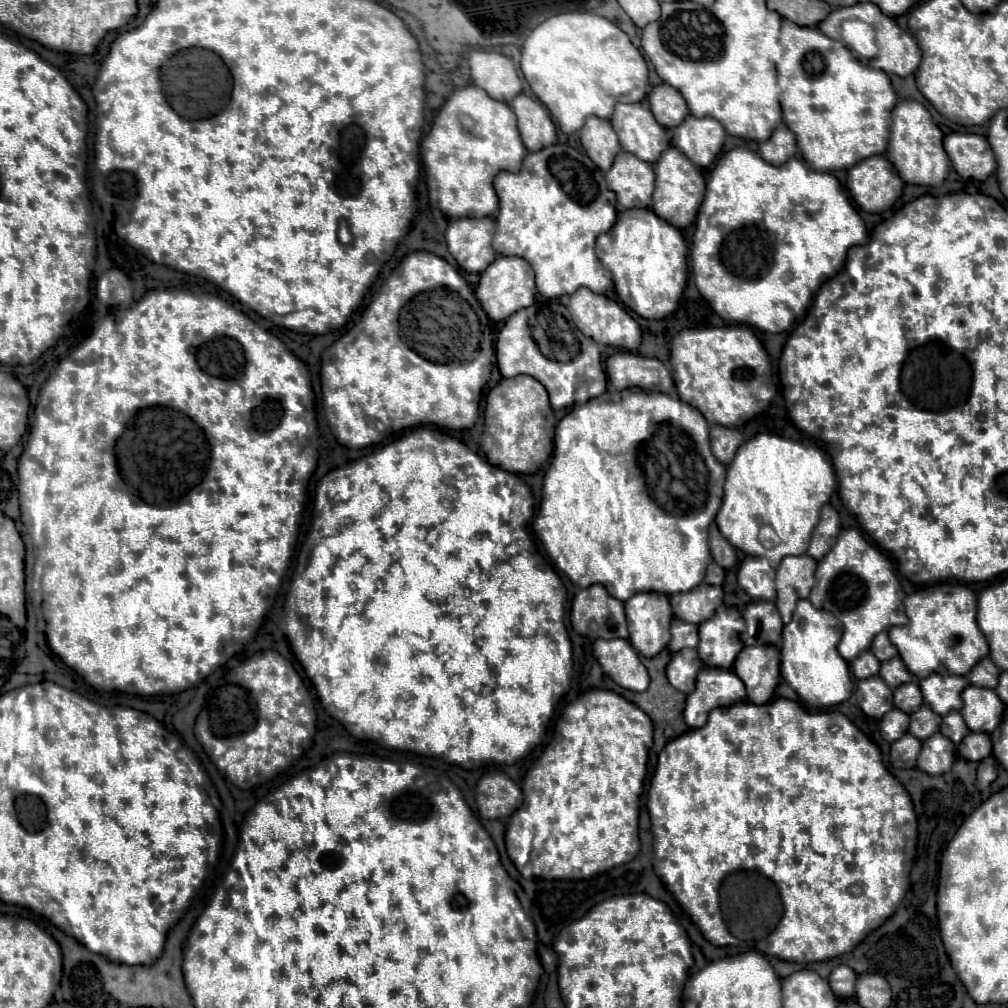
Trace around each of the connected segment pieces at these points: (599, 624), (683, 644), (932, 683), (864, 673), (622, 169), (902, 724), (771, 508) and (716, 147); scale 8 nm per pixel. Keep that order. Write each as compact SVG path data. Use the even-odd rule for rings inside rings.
M603 586L579 590L571 604L571 626L587 638L627 638L623 602L609 596ZM591 620L595 630L591 630Z
M673 618L671 622L671 642L669 642L669 650L677 652L681 648L695 648L699 642L697 638L697 624L689 624L689 622L681 622L679 618Z
M931 674L919 680L925 704L929 704L937 714L945 716L951 710L961 710L961 690L967 686L963 676L953 674Z
M865 650L865 654L859 654L851 662L851 672L857 680L863 680L869 676L875 676L879 672L879 666L881 666L881 662L877 658L873 658L873 654L869 650Z
M619 152L605 174L609 190L617 194L619 208L649 208L653 194L653 166L629 152Z
M889 710L889 714L885 714L885 718L881 718L881 736L887 742L895 742L897 738L901 738L909 728L909 714L905 714L903 710Z
M759 433L737 450L737 456L727 466L725 496L715 522L735 548L749 556L767 558L777 568L783 556L799 556L807 550L819 512L835 491L835 482L831 458L819 444ZM761 526L775 530L775 534L767 534L767 541L774 543L771 548L759 542Z
M687 116L681 126L673 128L673 146L679 148L699 168L709 168L725 142L725 130L715 118Z

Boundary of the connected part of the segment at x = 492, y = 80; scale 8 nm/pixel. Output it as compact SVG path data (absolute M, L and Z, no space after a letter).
M473 50L469 54L473 84L483 88L491 98L511 102L521 92L521 78L509 56L501 52Z

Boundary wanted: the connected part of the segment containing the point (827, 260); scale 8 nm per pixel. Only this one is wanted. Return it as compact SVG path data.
M741 146L741 148L733 148L733 150L725 152L713 164L713 168L709 170L709 176L707 176L707 194L705 194L701 206L699 206L699 214L697 214L697 220L695 220L695 236L693 236L693 250L691 250L691 268L693 268L697 290L701 292L701 296L711 304L711 308L723 320L737 322L737 324L747 324L747 326L753 326L753 328L763 330L763 332L779 334L779 332L789 330L795 324L795 320L799 320L807 312L807 308L809 308L815 292L819 290L819 286L825 280L833 278L833 274L837 274L845 266L847 250L851 246L855 246L855 244L867 244L868 241L869 235L865 222L861 220L861 216L855 210L855 206L851 204L851 200L841 192L841 184L839 184L839 180L833 174L815 172L815 170L811 170L799 158L789 158L789 162L785 162L781 166L773 166L773 164L765 162L757 152Z

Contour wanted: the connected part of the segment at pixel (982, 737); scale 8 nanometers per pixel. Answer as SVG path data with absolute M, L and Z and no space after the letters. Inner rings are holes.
M969 732L959 744L959 756L965 760L973 760L973 762L987 758L991 754L991 750L993 750L993 746L991 746L991 738L987 734Z

